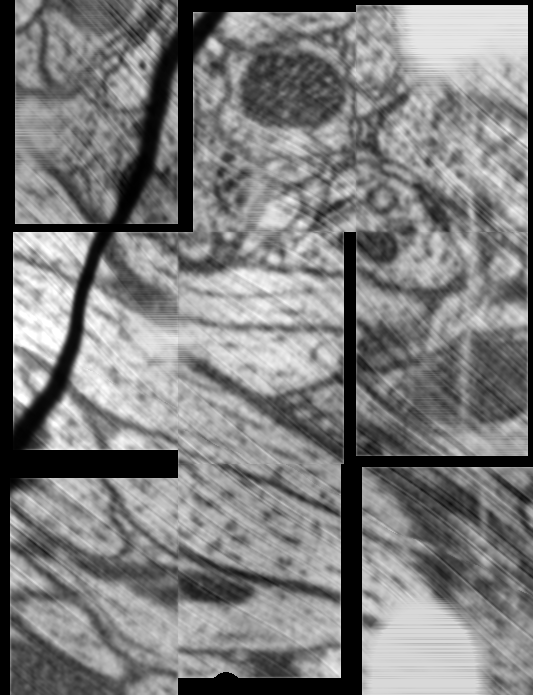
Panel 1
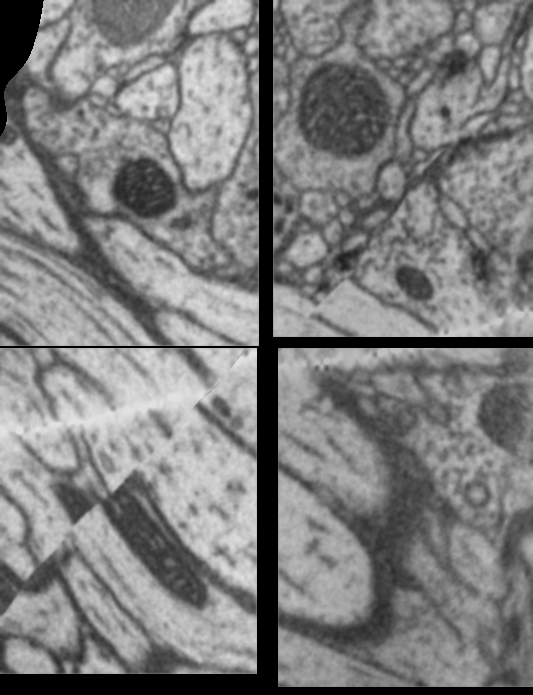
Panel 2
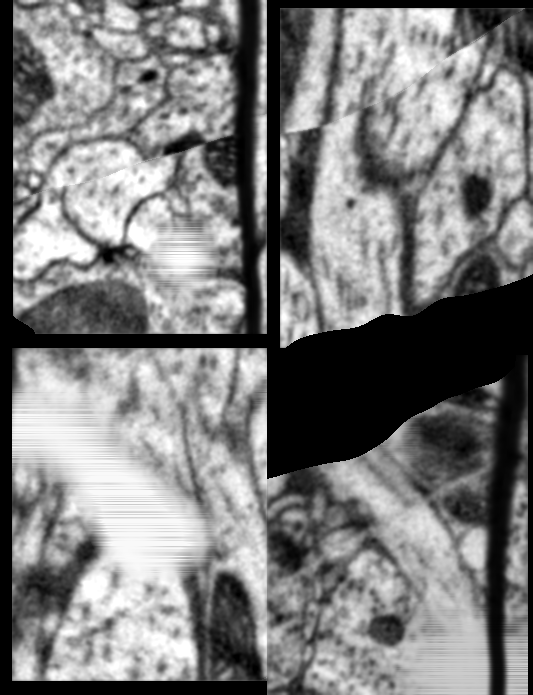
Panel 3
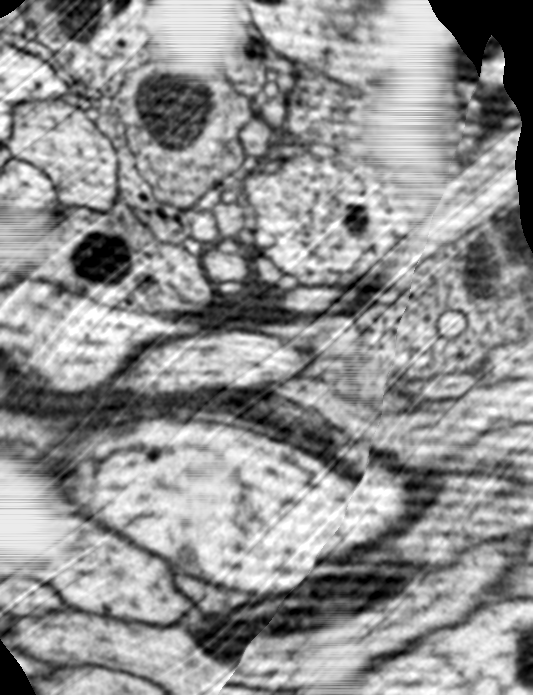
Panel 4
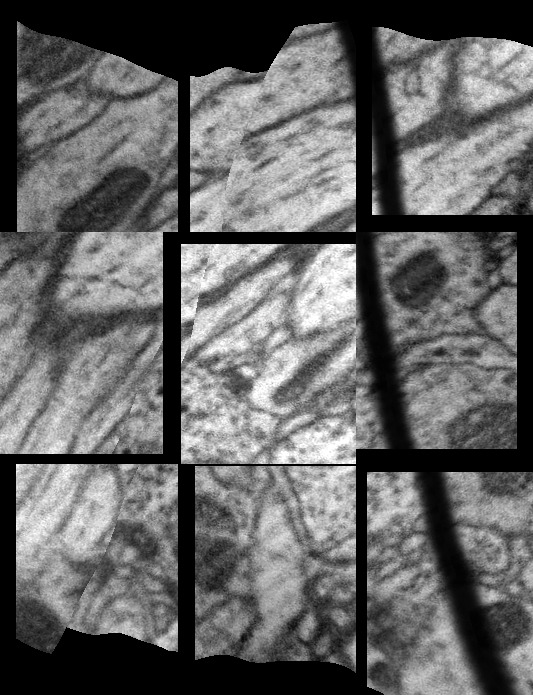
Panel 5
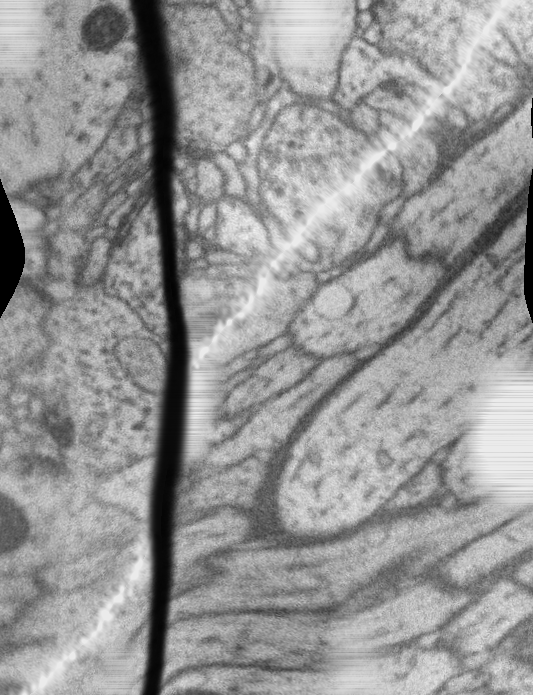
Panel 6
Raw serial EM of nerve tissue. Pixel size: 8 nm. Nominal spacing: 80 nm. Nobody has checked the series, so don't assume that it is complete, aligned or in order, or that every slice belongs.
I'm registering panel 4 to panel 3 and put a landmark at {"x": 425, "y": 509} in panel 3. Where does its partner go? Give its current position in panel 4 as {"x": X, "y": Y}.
{"x": 474, "y": 219}

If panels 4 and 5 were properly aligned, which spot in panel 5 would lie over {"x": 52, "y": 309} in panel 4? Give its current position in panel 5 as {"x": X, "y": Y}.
{"x": 448, "y": 196}

